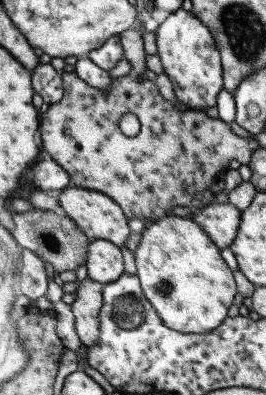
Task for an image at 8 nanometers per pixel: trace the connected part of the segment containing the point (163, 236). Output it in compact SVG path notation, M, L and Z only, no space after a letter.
M168 213L148 225L134 251L134 265L144 297L156 309L162 323L174 331L206 333L216 329L226 319L226 311L238 293L220 247L192 217Z

